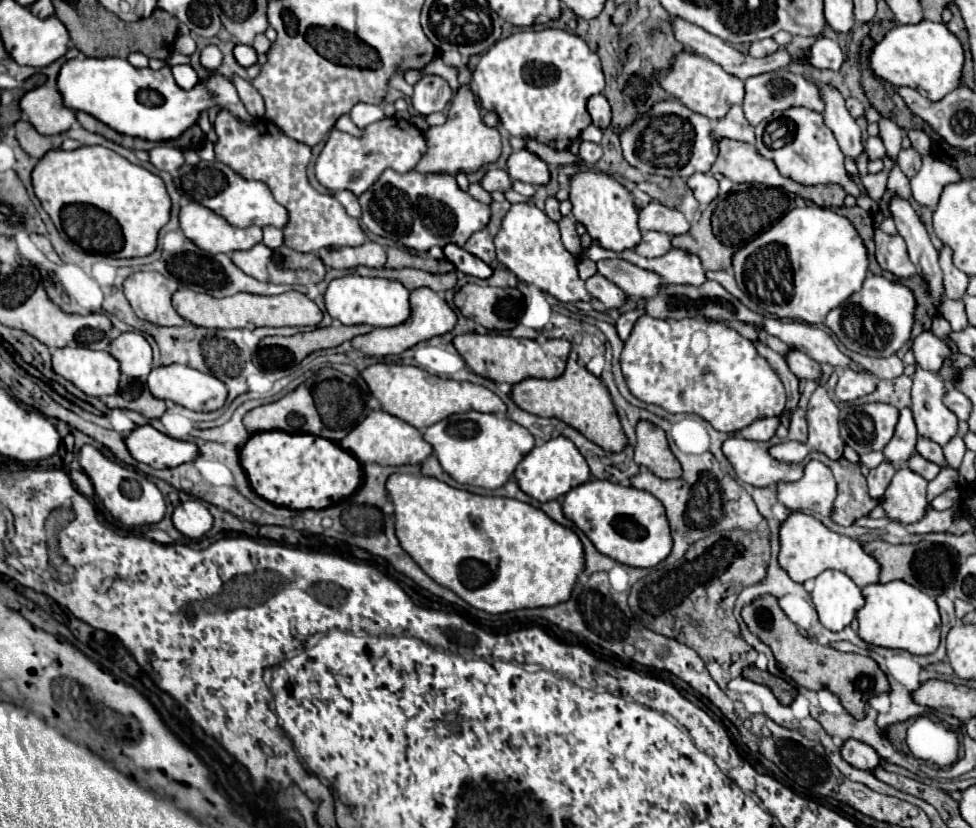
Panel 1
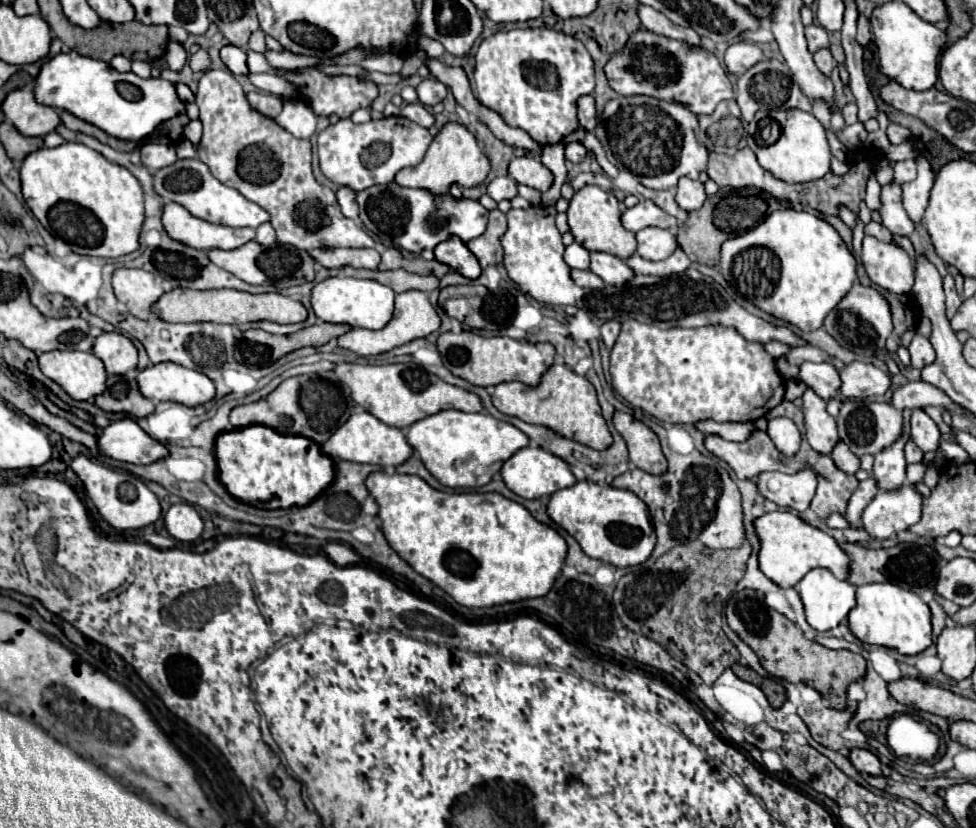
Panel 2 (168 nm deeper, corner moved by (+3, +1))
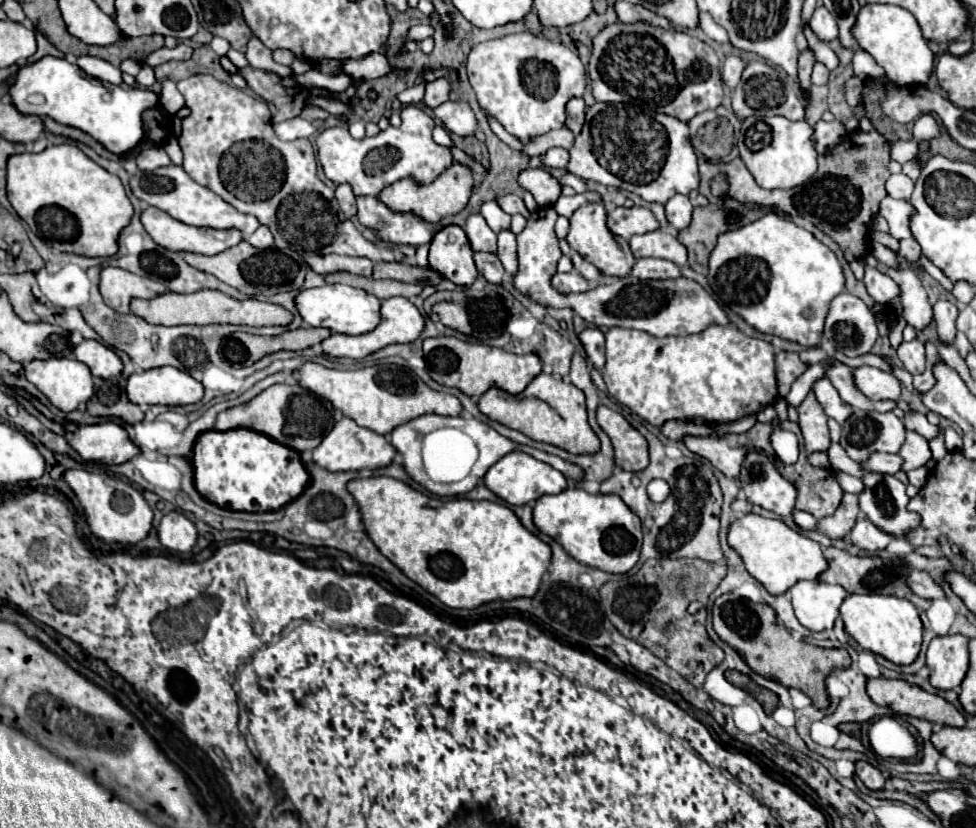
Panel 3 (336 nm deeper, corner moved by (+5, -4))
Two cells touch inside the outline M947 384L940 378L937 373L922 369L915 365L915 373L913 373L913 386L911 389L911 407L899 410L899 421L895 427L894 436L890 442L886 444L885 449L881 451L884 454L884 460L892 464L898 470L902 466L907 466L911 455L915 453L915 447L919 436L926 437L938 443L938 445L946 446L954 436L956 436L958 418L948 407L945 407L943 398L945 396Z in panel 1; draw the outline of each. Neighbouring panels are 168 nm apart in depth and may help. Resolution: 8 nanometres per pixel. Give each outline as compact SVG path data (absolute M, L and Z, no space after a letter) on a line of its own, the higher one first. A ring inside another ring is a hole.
M915 365L915 373L913 373L913 386L911 389L911 407L914 423L917 427L918 434L938 443L938 445L946 446L954 436L956 436L958 418L948 407L945 407L943 398L945 396L947 384L940 378L937 373L922 369Z
M902 408L899 410L899 421L895 427L894 436L886 444L885 449L881 451L884 454L884 460L892 464L898 470L902 466L907 466L911 455L915 453L915 447L919 434L914 423L912 410Z

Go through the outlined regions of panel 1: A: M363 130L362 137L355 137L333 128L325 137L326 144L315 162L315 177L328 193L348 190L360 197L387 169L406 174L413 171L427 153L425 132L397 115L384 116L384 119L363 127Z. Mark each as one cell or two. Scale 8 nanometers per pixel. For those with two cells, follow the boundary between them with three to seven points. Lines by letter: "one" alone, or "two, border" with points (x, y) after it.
A: one

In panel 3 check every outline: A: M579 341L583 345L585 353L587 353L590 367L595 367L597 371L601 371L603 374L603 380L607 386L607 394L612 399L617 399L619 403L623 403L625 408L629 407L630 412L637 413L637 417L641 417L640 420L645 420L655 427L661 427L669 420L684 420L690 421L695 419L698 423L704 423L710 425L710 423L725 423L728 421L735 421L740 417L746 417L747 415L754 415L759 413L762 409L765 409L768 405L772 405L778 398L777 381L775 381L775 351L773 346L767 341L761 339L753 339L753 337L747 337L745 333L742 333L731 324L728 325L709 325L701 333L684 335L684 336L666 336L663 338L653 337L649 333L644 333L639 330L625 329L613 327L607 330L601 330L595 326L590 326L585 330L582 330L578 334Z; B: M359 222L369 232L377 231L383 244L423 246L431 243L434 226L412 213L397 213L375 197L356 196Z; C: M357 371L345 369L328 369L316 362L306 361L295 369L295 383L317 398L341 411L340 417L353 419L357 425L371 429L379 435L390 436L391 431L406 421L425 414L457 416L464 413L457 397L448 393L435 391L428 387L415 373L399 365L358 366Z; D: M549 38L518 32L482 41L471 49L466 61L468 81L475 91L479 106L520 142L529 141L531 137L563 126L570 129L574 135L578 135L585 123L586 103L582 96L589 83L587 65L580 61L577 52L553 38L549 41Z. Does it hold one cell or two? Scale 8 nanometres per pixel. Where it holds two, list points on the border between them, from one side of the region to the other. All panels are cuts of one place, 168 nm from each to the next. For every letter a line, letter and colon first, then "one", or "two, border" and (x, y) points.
A: two, border (604, 330), (605, 362), (602, 372)
B: one
C: one
D: two, border (581, 98), (572, 97), (566, 103), (565, 125)

